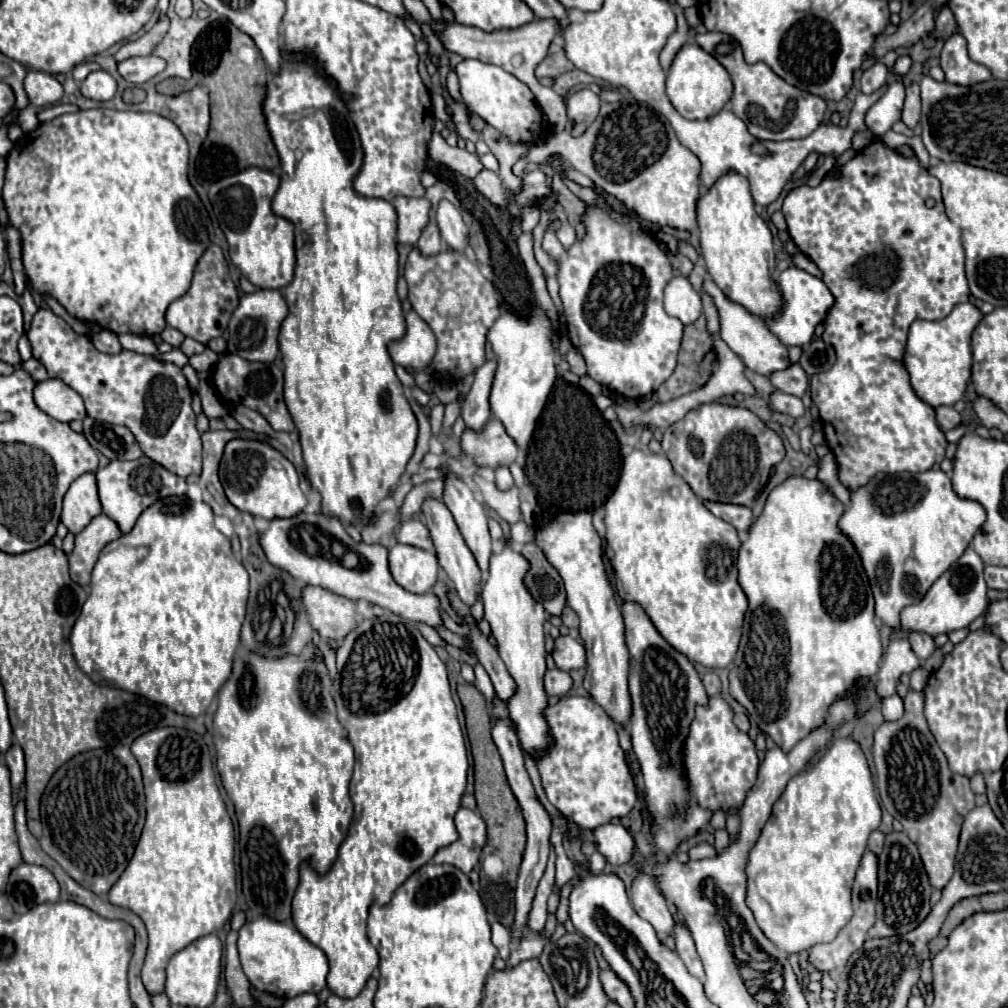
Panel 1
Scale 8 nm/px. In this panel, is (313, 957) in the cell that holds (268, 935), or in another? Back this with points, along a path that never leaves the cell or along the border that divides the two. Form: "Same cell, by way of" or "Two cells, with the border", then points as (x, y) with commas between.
Same cell, by way of (291, 942)

